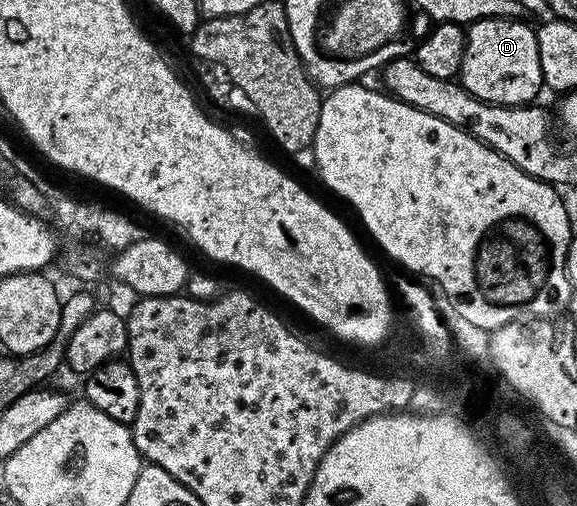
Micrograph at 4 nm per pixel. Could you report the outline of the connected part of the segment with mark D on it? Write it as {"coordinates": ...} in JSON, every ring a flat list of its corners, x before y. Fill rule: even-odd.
{"coordinates":[[486,18,467,25,464,33,464,53,458,83,474,98,485,100,488,104,506,104,509,106,528,106,544,88,542,62,538,62,538,38,533,25,523,24,520,18]]}

